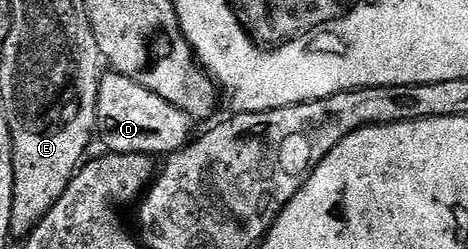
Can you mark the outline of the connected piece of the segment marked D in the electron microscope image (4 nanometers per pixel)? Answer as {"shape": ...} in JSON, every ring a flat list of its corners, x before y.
{"shape":[[103,73,98,82,97,108,97,129,102,130,102,142,111,154,169,156,177,154,191,141,192,122,182,110,123,74]]}

